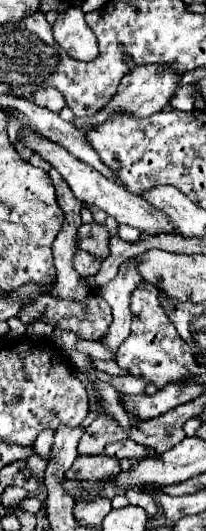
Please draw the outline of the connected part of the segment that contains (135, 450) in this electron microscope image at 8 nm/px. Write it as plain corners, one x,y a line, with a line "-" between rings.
122,440
122,442
114,442
114,444
108,444
104,448
104,454
106,456
116,456
118,460
120,458
132,458
132,460
140,460
140,458
146,458
146,456
154,456
156,452
152,452
152,448
146,448
146,446
140,446
132,440

